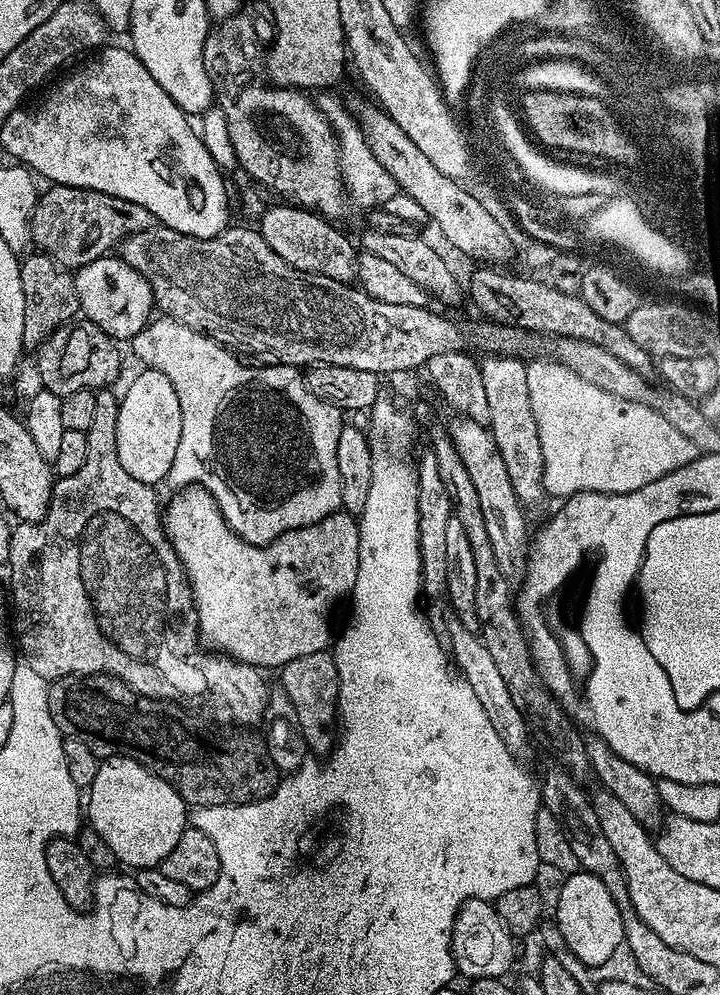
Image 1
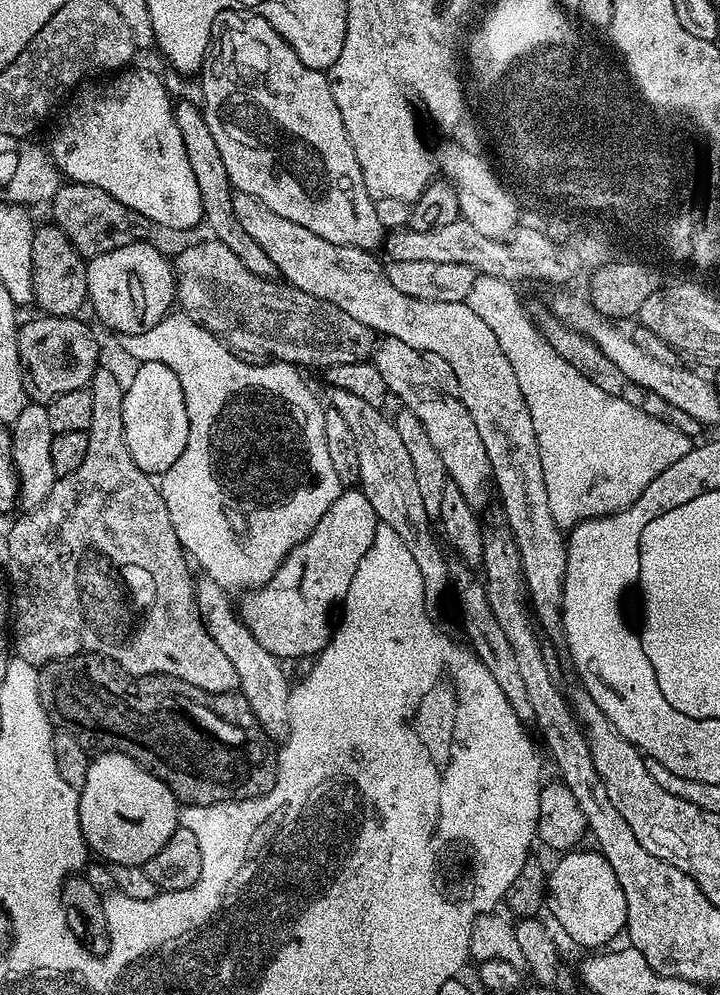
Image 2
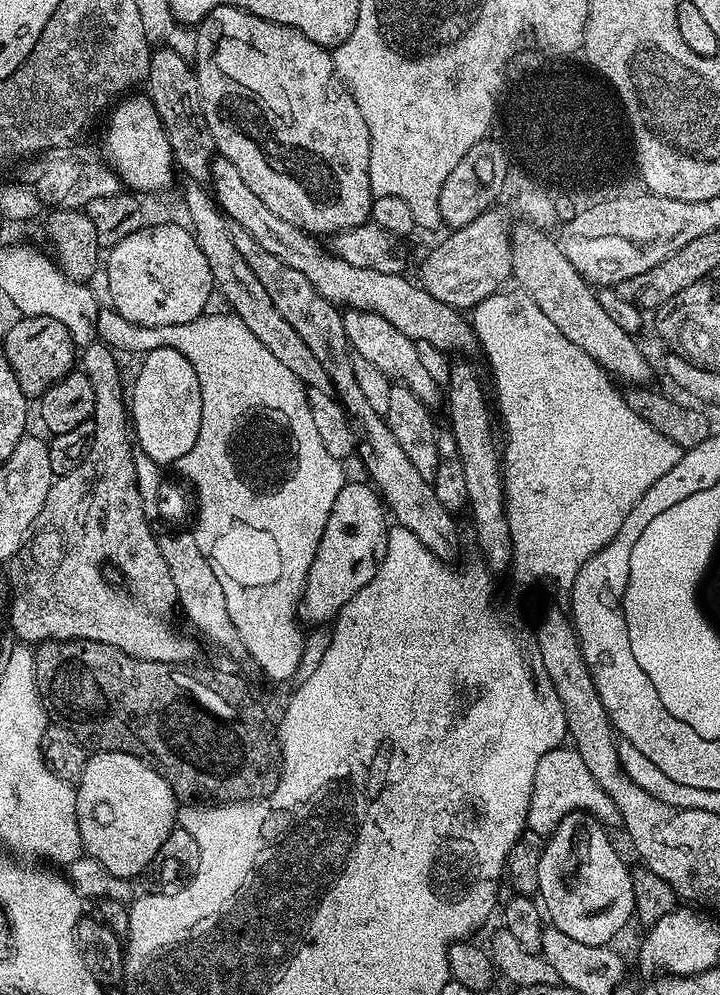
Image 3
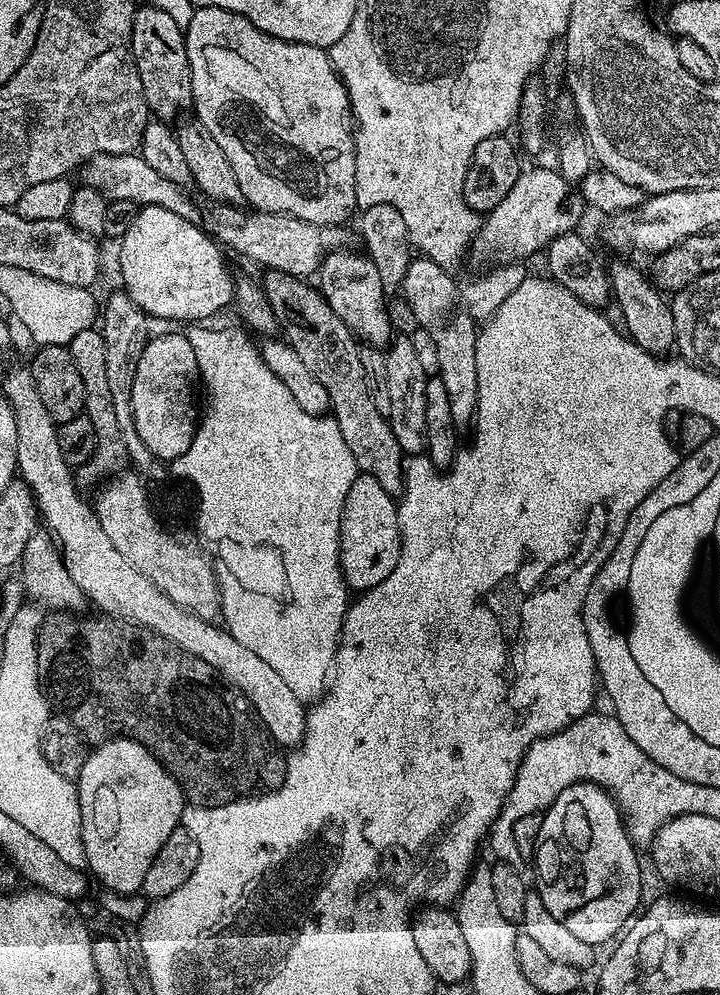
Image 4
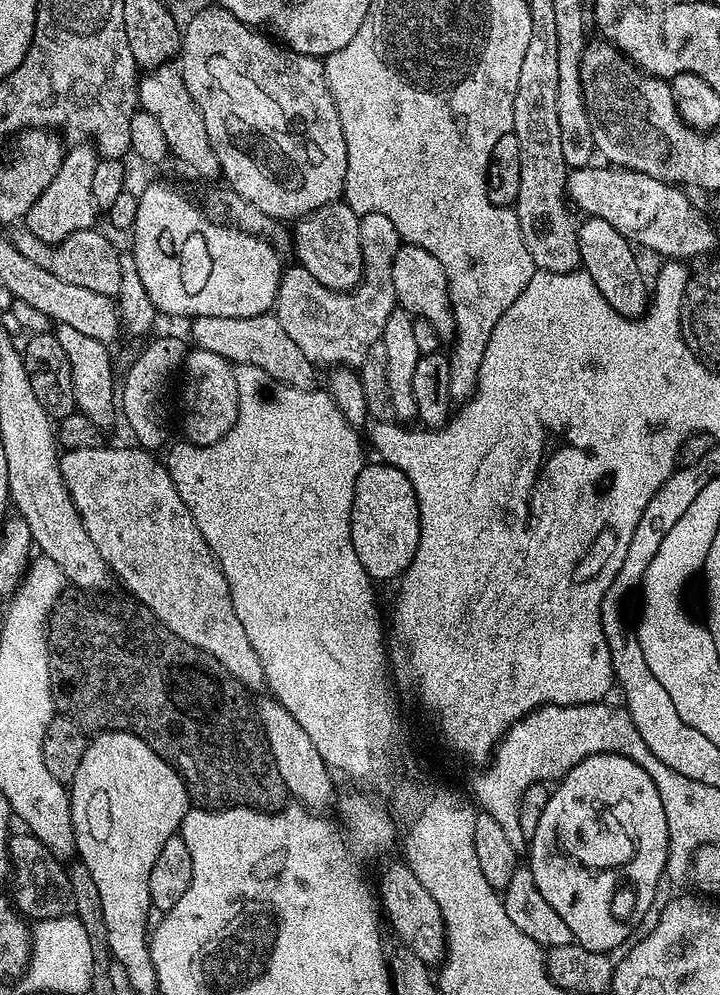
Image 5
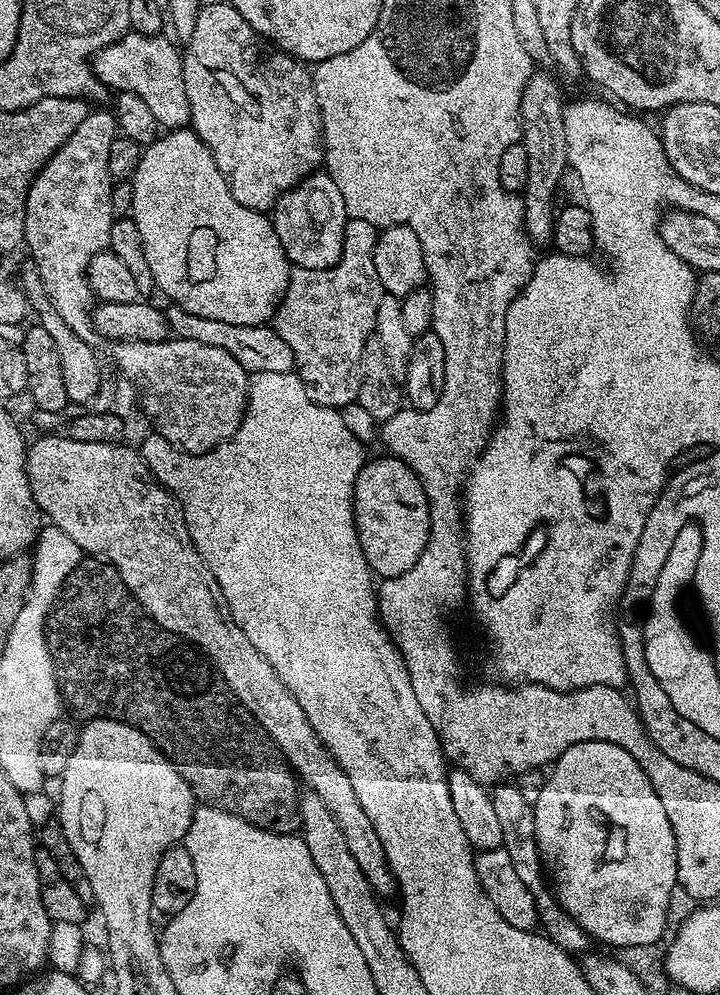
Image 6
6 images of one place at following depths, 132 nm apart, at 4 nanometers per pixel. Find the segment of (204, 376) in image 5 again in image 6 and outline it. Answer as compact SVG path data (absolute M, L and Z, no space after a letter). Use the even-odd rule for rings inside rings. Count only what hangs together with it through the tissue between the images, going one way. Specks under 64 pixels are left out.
M179 338L157 344L122 340L113 348L112 360L140 391L140 404L155 435L197 456L214 450L238 430L248 405L250 374L226 350Z

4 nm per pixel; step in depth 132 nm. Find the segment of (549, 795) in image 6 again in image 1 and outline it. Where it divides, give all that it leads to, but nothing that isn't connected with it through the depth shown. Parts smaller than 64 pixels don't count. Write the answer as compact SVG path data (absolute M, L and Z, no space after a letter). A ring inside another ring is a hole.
M577 870L563 877L564 885L556 896L554 923L564 944L583 964L604 964L624 944L624 920L612 895L592 872Z

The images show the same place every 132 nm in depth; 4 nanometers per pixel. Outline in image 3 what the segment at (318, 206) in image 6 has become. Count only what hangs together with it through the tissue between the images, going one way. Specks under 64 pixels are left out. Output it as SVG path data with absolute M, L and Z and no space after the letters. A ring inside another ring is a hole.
M348 308L342 315L342 326L346 330L348 346L355 355L366 358L366 362L374 362L374 366L378 366L378 370L382 370L382 374L386 374L389 380L404 385L423 404L435 406L439 400L441 403L441 385L436 384L425 371L425 367L421 365L415 349L415 341L406 338L406 334L402 334L402 330L390 326L390 322L386 322L386 318L382 318L382 314Z

